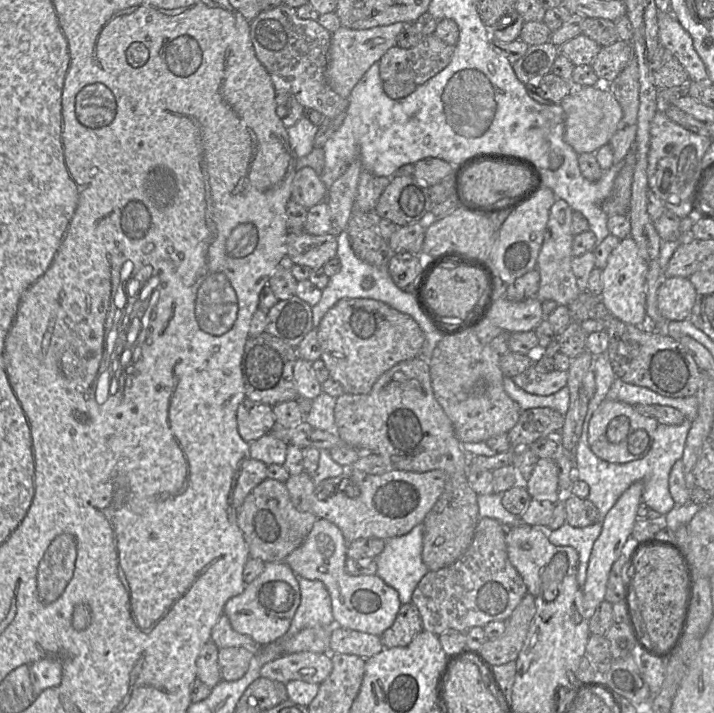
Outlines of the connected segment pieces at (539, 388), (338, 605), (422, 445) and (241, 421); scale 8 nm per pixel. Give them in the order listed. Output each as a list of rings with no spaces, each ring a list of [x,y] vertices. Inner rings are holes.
[[[532,366],[512,377],[512,380],[528,393],[548,396],[567,386],[568,371],[554,370],[548,373],[540,373]]]
[[[317,519],[303,543],[286,557],[285,563],[295,575],[307,580],[319,580],[325,585],[331,598],[336,626],[379,636],[396,618],[401,606],[399,595],[376,574],[347,574],[347,546],[348,543],[335,524],[325,519]]]
[[[423,356],[401,361],[384,372],[366,394],[348,394],[336,398],[334,407],[337,435],[360,453],[374,453],[385,458],[393,470],[424,473],[441,470],[446,475],[444,491],[426,515],[424,526],[422,560],[429,571],[436,571],[455,563],[470,546],[479,516],[477,494],[470,487],[466,476],[468,455],[460,447],[454,427],[432,390],[430,367]]]
[[[247,397],[237,409],[238,432],[246,443],[253,442],[269,433],[276,426],[273,406],[253,402]]]

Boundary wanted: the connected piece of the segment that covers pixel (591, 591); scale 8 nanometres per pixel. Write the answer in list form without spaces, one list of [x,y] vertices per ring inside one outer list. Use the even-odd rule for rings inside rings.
[[[641,481],[633,482],[621,494],[616,503],[606,513],[601,521],[602,530],[592,546],[586,572],[586,580],[582,588],[585,617],[588,620],[593,615],[599,604],[605,600],[606,584],[611,567],[620,557],[625,542],[632,536],[633,527],[638,518],[637,507],[642,501],[643,487],[644,485]]]

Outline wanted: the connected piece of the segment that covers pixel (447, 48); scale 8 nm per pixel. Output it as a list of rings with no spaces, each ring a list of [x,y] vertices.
[[[434,34],[427,36],[413,48],[394,46],[378,62],[381,80],[422,85],[449,65],[454,47]]]

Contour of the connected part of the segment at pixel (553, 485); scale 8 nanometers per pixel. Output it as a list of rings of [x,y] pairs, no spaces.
[[[539,458],[525,488],[532,498],[549,499],[559,493],[558,468],[555,462],[547,458]]]

